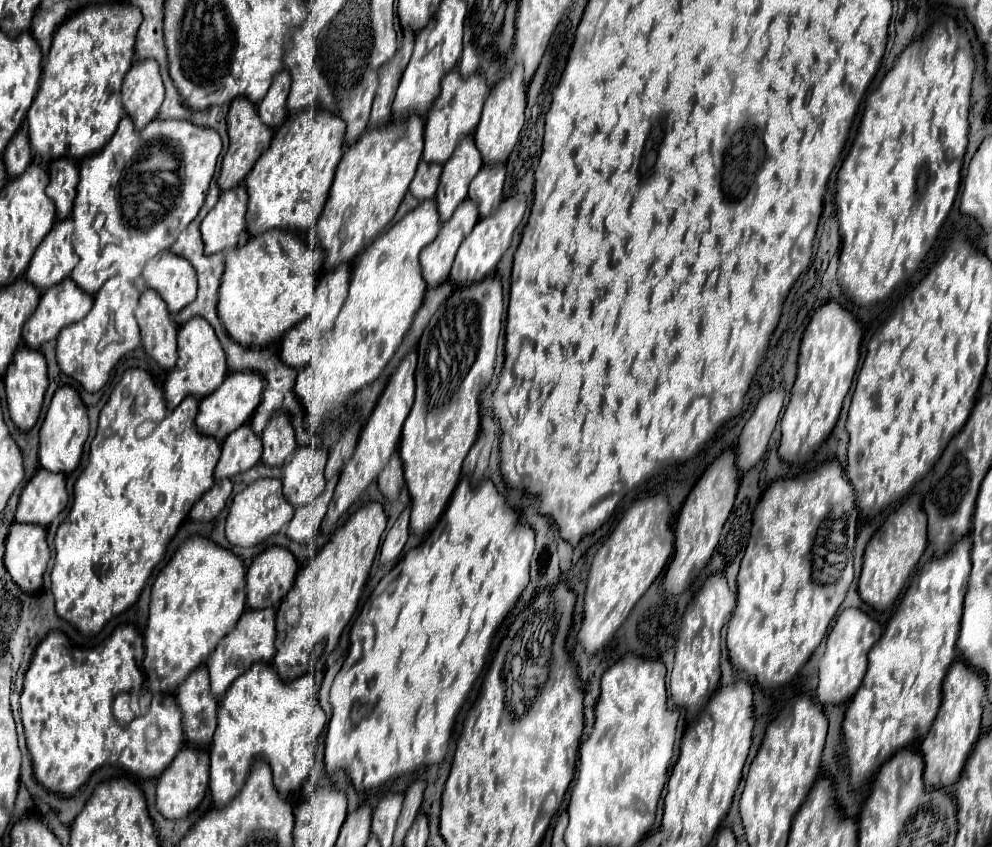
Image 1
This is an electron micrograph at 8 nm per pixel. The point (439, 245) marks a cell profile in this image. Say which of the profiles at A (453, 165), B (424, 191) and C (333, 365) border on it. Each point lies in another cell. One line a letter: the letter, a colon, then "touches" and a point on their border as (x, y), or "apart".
A: touches (454, 210)
B: apart
C: touches (419, 256)

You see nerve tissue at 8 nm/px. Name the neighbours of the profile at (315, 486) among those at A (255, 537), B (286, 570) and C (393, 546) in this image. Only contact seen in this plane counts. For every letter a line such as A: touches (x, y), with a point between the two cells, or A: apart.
A: touches (284, 494)
B: apart
C: apart

